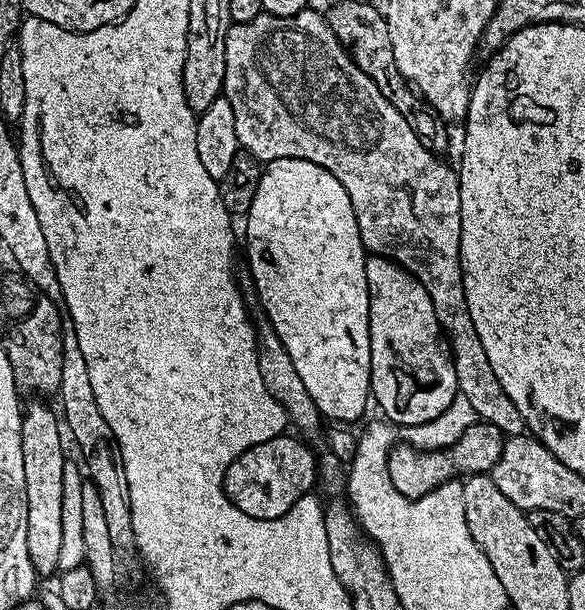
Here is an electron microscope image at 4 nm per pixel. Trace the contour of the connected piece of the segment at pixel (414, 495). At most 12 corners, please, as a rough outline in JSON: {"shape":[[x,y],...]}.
{"shape":[[490,422],[456,444],[396,443],[386,477],[415,500],[458,476],[490,473],[506,436]]}

